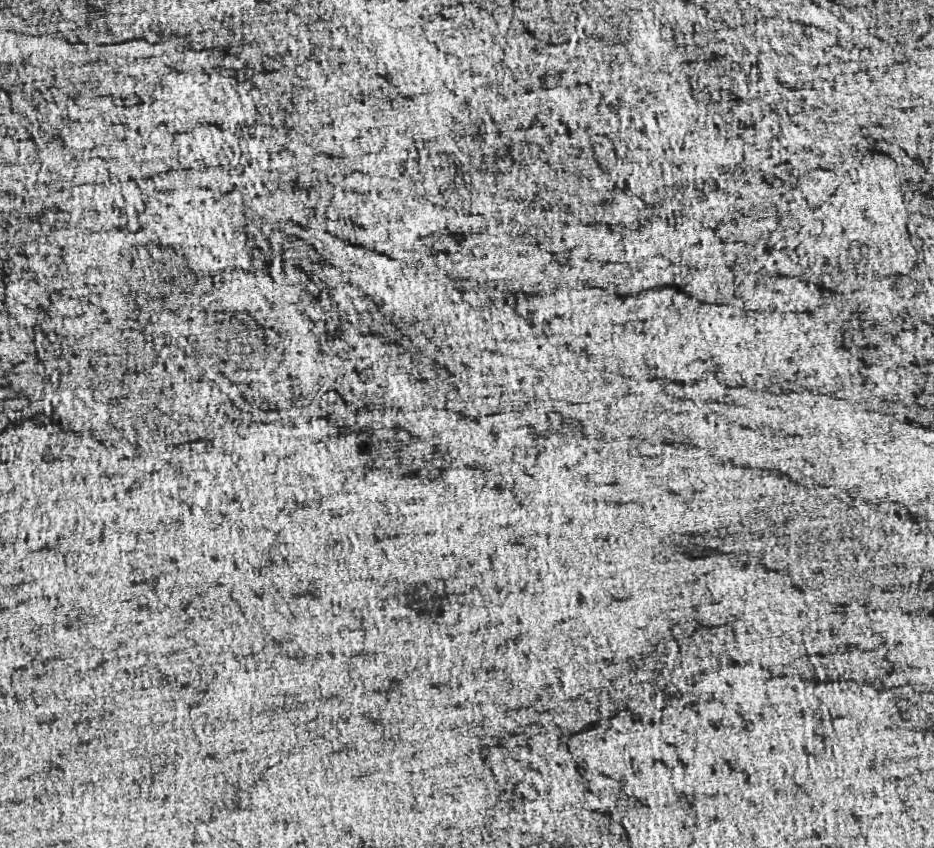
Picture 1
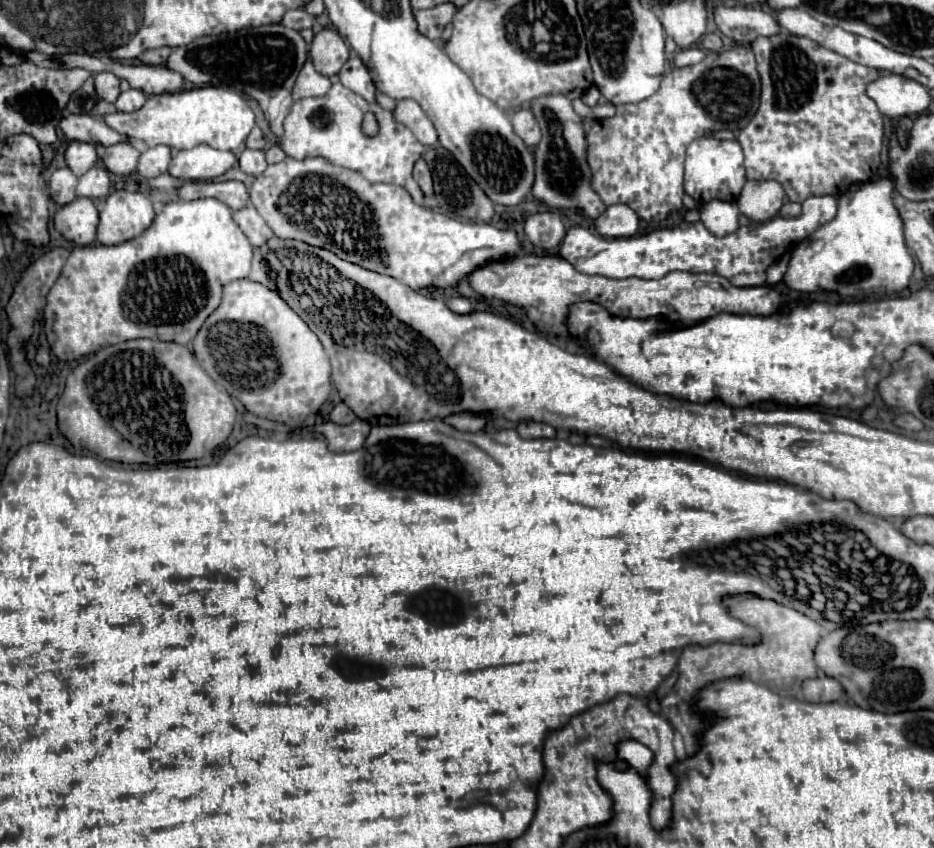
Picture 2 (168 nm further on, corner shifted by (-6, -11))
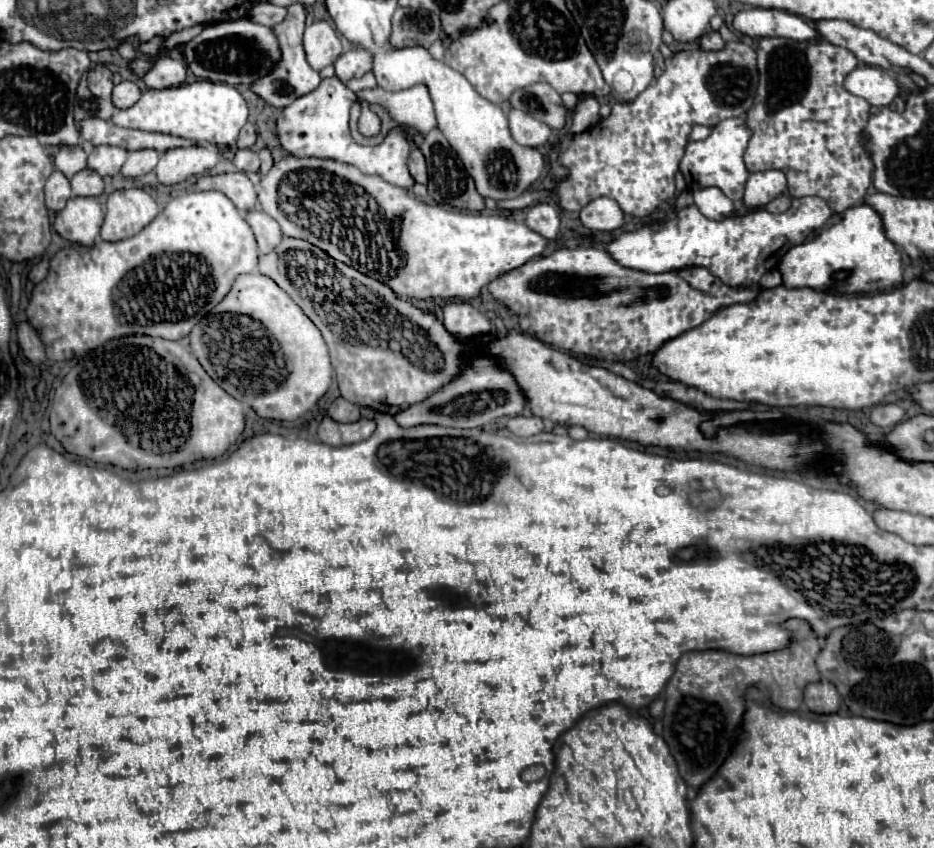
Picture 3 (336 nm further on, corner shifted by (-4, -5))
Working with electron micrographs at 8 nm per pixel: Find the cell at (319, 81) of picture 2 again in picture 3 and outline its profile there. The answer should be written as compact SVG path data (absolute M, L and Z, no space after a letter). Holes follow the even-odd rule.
M294 3L294 5L288 5L286 7L286 19L278 25L272 27L274 35L278 35L278 43L282 47L282 55L280 55L280 61L274 65L274 71L270 71L270 75L264 75L262 79L256 79L250 89L262 97L268 105L276 107L276 109L284 109L288 107L292 101L296 101L298 97L314 91L318 85L320 85L320 75L318 71L314 71L308 61L306 61L306 55L304 55L304 47L302 47L302 33L304 33L304 19L306 19L306 13L304 13L304 7L300 3Z

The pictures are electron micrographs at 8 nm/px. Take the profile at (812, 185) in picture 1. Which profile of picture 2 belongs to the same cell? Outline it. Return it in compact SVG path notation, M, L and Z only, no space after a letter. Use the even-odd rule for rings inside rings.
M820 195L820 197L808 197L802 203L802 215L796 219L774 217L766 223L752 223L748 227L740 227L736 233L730 233L726 237L712 235L700 221L696 223L684 221L674 228L662 228L648 235L637 234L627 238L600 237L592 229L572 227L566 233L558 255L568 263L572 263L580 273L604 275L612 279L626 279L626 277L660 279L670 271L688 271L688 273L716 273L726 277L736 287L764 285L766 269L786 251L790 251L792 243L798 245L802 239L814 233L818 225L828 223L834 215L836 215L836 197Z

